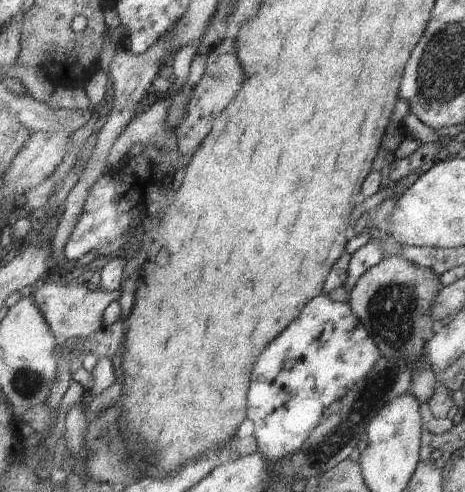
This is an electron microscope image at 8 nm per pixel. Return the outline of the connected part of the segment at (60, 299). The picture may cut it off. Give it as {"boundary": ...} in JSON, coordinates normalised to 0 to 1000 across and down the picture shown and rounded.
{"boundary":[[[88,575],[77,593],[71,598],[75,608],[75,618],[90,628],[92,642],[99,642],[101,659],[108,659],[110,675],[116,675],[118,691],[125,693],[129,703],[138,703],[144,691],[159,685],[189,685],[209,679],[213,671],[224,669],[222,659],[222,638],[226,630],[243,618],[243,614],[254,612],[260,606],[260,593],[234,593],[234,591],[194,591],[187,581],[166,581],[166,577],[151,575],[142,581],[131,581],[131,577],[105,577]]]}

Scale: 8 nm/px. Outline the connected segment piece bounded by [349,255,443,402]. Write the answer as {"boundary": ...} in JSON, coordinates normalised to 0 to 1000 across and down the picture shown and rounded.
{"boundary":[[[839,518],[776,561],[751,610],[763,638],[787,661],[806,699],[813,699],[822,724],[892,732],[890,768],[880,795],[901,809],[901,817],[927,813],[944,783],[935,756],[914,736],[914,699],[938,677],[927,626],[935,622],[935,610],[951,589],[953,573],[935,549],[888,537],[871,520]]]}

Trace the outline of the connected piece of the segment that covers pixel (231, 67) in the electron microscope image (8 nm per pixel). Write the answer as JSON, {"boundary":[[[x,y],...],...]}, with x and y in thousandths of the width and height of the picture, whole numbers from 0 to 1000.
{"boundary":[[[497,73],[480,79],[473,91],[460,96],[460,100],[445,112],[447,122],[443,140],[434,161],[426,167],[426,173],[417,179],[417,189],[411,195],[409,207],[398,224],[398,236],[378,252],[378,276],[385,285],[385,297],[398,313],[415,317],[424,309],[424,301],[432,297],[432,289],[449,276],[449,268],[458,264],[458,252],[467,244],[467,236],[480,232],[480,224],[492,215],[492,207],[510,195],[510,187],[523,179],[523,167],[527,167],[527,154],[523,154],[523,138],[510,122],[512,98],[505,93],[510,85],[505,73]]]}

